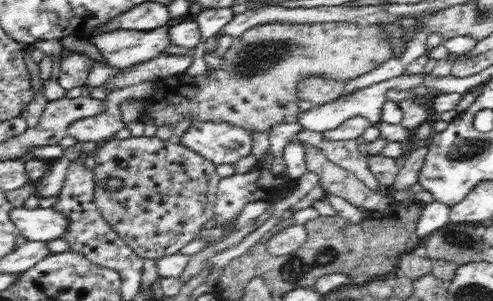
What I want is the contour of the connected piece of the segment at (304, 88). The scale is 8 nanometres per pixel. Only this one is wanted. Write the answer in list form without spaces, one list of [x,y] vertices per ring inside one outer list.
[[[310,74],[298,79],[295,96],[298,100],[310,101],[314,106],[334,101],[345,91],[351,81],[342,79],[331,79],[330,76],[322,74]]]

